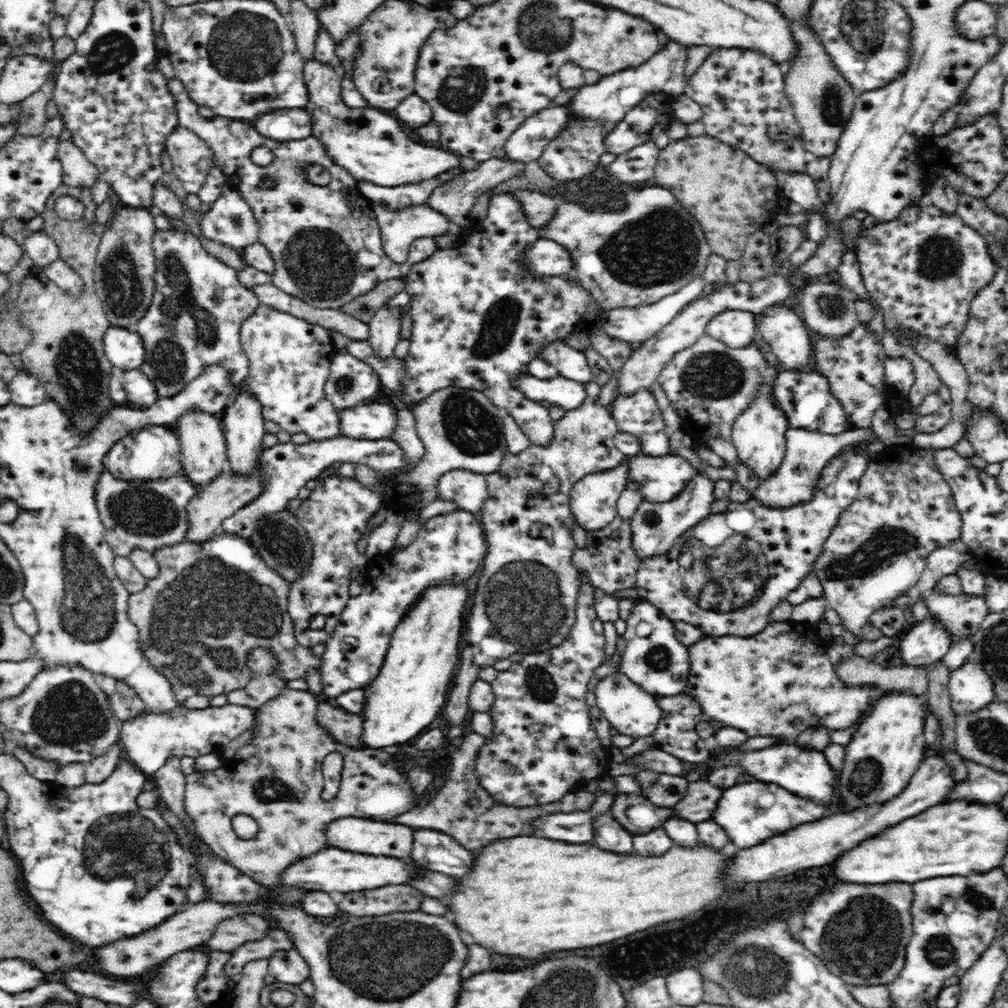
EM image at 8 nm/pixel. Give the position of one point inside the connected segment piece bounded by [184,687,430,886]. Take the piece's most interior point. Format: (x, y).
(277, 779)

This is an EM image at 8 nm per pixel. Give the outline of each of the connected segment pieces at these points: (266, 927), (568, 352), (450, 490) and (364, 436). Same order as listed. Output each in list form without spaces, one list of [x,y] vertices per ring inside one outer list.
[[[240,914],[218,923],[205,944],[222,952],[232,952],[246,941],[264,938],[270,929],[274,929],[274,926],[270,926],[264,918]]]
[[[563,339],[554,340],[552,344],[544,346],[539,356],[554,366],[559,376],[567,380],[583,384],[592,382],[592,370],[590,370],[584,352],[570,347]]]
[[[469,470],[445,471],[437,478],[434,489],[438,492],[438,500],[448,500],[462,510],[477,513],[483,509],[489,496],[485,475]]]
[[[365,402],[339,413],[340,431],[344,437],[357,440],[389,439],[396,423],[396,406]]]

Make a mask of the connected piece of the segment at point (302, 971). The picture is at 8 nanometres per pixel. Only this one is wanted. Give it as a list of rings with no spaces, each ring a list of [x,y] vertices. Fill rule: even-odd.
[[[295,948],[274,951],[268,964],[269,974],[282,984],[299,986],[310,978],[308,963]]]

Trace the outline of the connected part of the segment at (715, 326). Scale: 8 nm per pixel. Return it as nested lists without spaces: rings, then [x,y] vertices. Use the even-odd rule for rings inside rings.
[[[725,310],[724,312],[714,315],[714,318],[708,322],[704,334],[712,338],[720,339],[729,347],[745,347],[754,342],[756,338],[756,315],[746,310]]]

